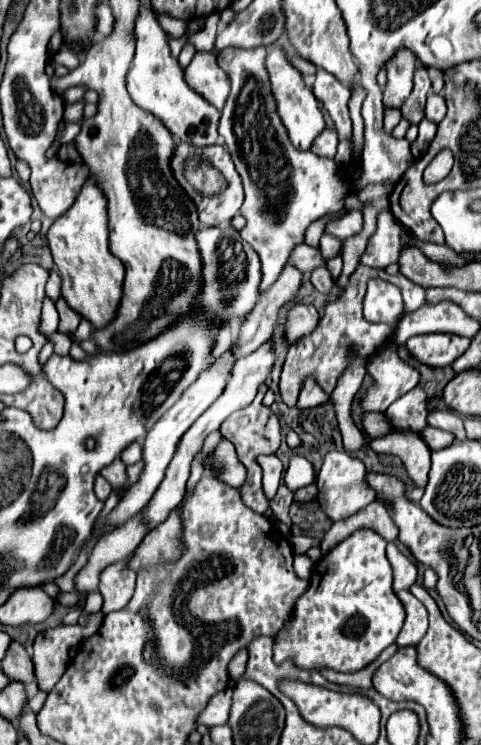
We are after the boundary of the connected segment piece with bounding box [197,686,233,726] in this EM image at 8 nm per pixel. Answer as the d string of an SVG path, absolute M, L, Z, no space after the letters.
M225 688L225 692L219 692L217 696L213 696L209 700L209 704L205 706L205 710L201 712L201 716L197 716L197 724L227 724L227 716L229 716L229 704L231 704L231 694L233 688Z

